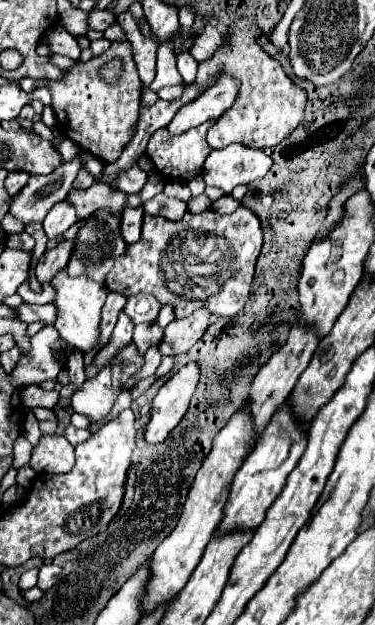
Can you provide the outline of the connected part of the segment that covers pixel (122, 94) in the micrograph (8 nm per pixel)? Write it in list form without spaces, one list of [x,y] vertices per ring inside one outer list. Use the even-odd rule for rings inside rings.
[[[114,41],[110,49],[100,55],[92,57],[88,63],[76,63],[72,69],[66,71],[66,79],[62,83],[42,83],[38,87],[48,87],[52,93],[52,109],[58,119],[58,129],[64,137],[72,139],[78,147],[92,151],[102,163],[114,163],[122,149],[130,143],[134,135],[134,125],[138,119],[138,107],[141,103],[142,84],[132,61],[132,51],[128,41]],[[110,59],[120,59],[124,65],[124,73],[120,75],[118,83],[110,85],[100,79],[100,67]]]

